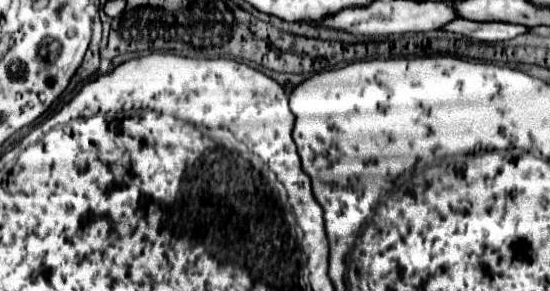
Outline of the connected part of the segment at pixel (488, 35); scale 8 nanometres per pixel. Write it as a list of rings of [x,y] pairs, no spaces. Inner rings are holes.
[[[460,18],[448,24],[448,32],[456,32],[484,42],[502,42],[502,40],[512,40],[520,34],[526,34],[528,28],[516,26],[516,24],[504,24],[504,22],[474,22],[474,20]]]

